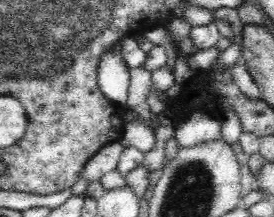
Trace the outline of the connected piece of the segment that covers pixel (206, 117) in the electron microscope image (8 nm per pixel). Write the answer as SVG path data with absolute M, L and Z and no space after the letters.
M191 113L175 127L175 140L180 147L193 148L200 142L216 141L218 136L221 136L221 122L208 113Z

